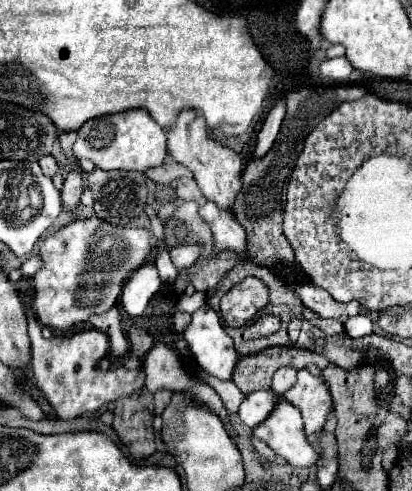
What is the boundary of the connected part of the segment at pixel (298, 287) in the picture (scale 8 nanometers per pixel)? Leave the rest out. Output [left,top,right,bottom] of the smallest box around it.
[292,284,360,322]

